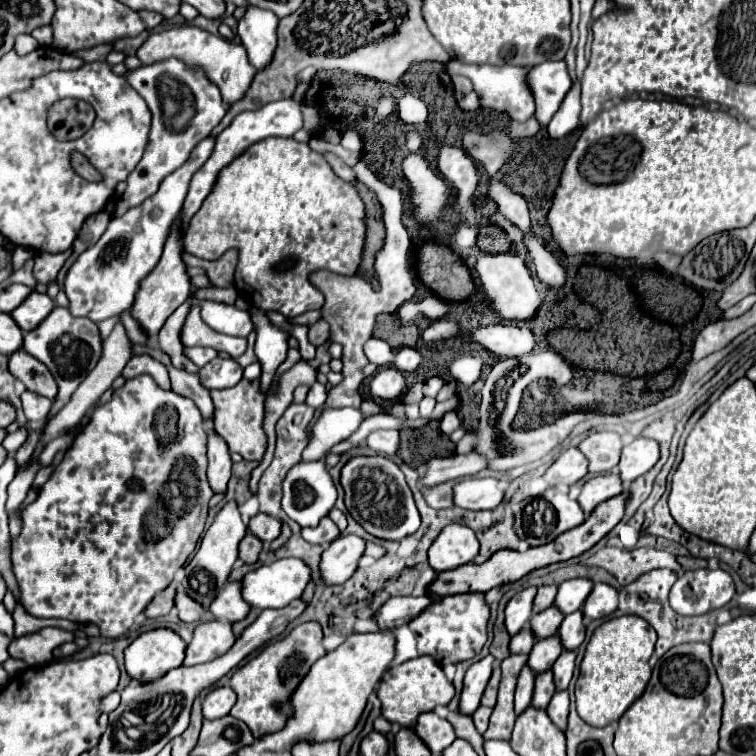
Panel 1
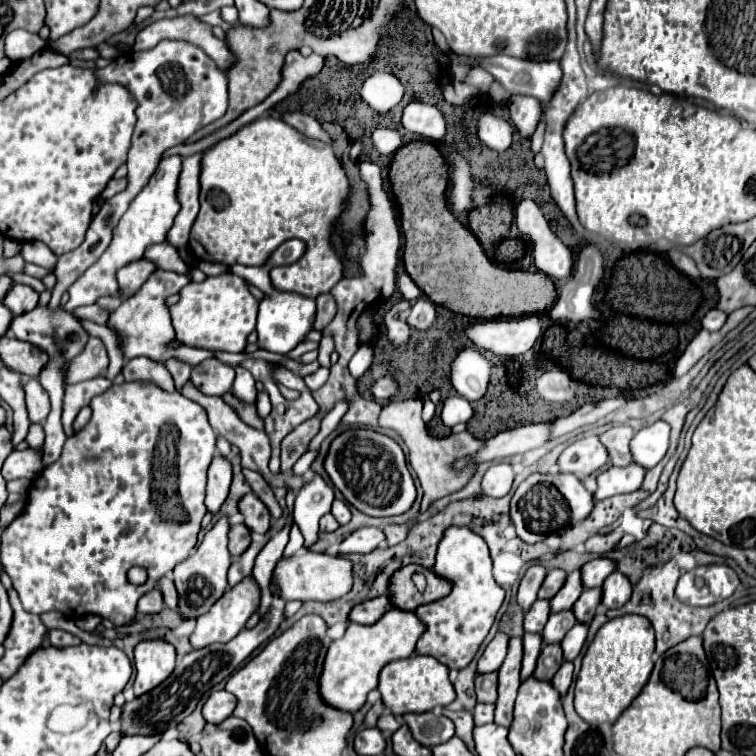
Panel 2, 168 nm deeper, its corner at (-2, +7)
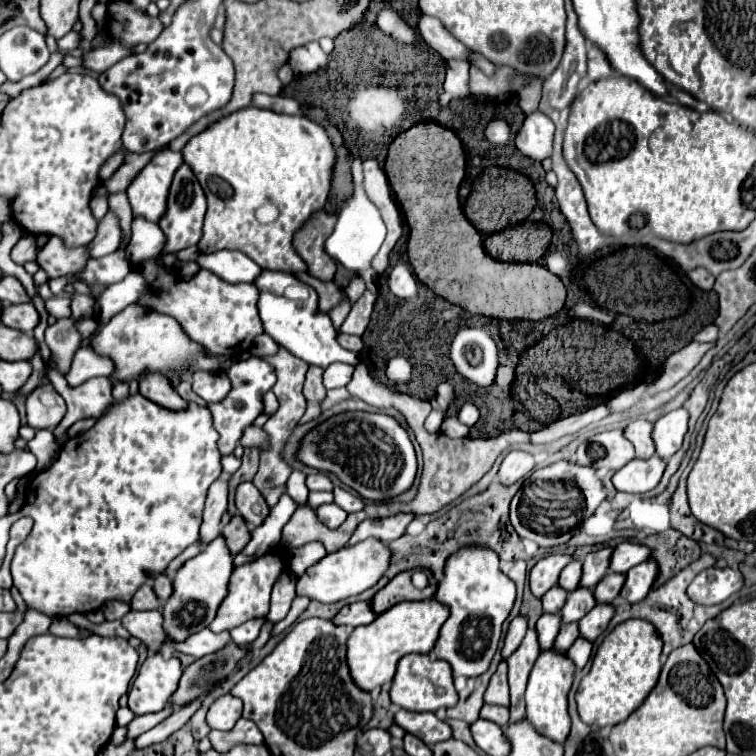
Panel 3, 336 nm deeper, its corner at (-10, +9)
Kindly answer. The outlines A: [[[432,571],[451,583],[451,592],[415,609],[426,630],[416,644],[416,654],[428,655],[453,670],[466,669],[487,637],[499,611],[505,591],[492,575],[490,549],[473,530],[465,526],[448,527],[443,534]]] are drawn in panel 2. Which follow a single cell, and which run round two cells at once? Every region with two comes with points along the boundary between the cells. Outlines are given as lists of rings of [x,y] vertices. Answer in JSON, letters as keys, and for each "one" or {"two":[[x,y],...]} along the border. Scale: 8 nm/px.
{"A":"one"}

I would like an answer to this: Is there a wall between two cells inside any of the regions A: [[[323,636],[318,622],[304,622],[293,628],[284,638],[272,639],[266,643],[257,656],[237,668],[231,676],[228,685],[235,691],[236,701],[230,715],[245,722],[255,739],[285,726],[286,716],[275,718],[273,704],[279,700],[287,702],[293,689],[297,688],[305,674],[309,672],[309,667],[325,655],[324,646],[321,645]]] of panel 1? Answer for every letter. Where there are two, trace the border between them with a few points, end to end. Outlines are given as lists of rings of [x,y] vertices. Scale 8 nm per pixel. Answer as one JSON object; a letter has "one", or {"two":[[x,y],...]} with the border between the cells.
{"A":"one"}

